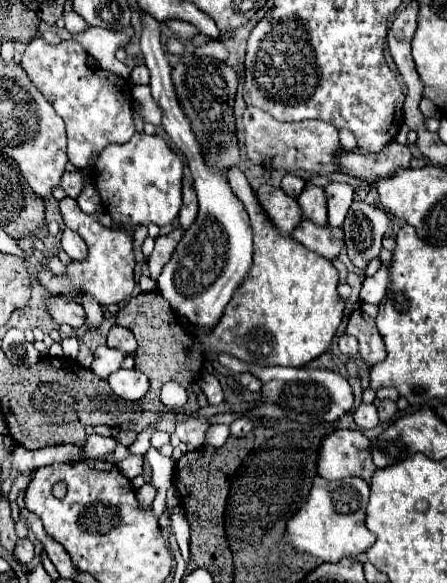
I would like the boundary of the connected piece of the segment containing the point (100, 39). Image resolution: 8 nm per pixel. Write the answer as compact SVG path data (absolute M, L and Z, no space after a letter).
M89 27L85 33L73 35L73 39L99 61L101 69L109 69L115 75L121 75L123 79L129 77L129 67L115 59L115 51L119 47L125 47L133 37L133 27L129 31L109 31L101 27Z

